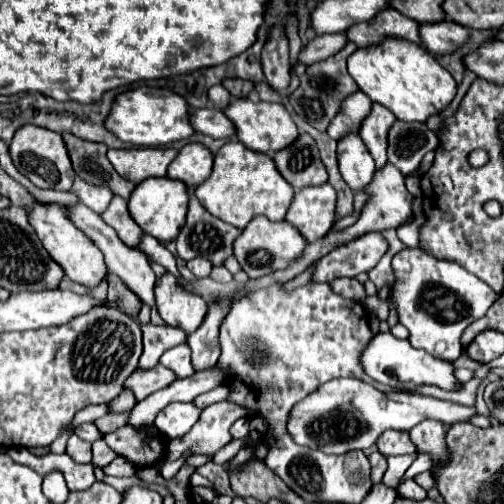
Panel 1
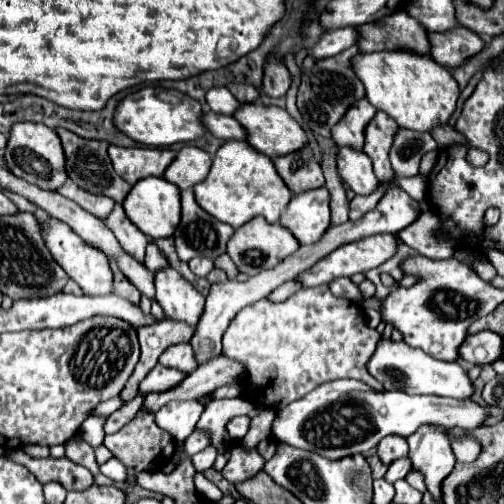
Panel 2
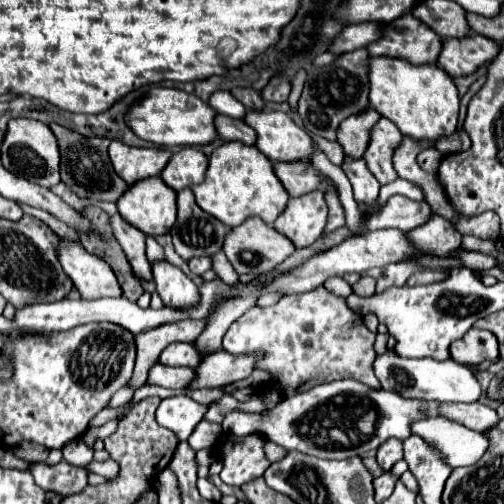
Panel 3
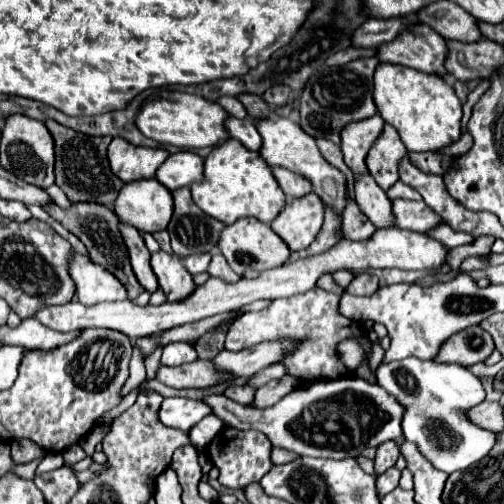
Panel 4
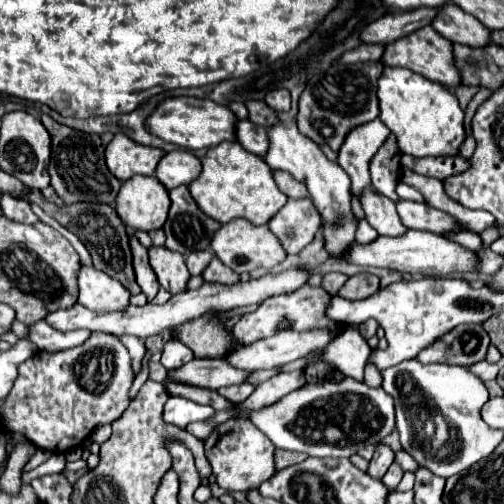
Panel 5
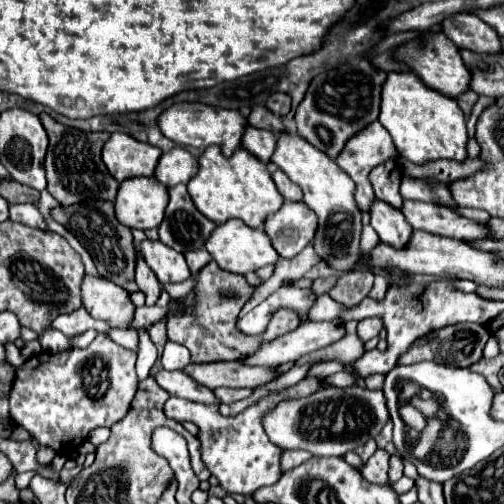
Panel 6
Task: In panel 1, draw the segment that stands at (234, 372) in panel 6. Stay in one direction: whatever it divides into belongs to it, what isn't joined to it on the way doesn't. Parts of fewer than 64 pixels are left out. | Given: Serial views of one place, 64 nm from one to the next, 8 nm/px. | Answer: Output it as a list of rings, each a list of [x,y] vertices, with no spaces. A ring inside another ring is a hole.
[[[156,364],[154,368],[142,370],[136,368],[124,382],[124,390],[130,390],[136,400],[144,400],[146,396],[150,396],[152,392],[166,388],[168,384],[172,384],[172,380],[176,380],[176,376],[172,376],[172,372],[168,372],[168,368]]]

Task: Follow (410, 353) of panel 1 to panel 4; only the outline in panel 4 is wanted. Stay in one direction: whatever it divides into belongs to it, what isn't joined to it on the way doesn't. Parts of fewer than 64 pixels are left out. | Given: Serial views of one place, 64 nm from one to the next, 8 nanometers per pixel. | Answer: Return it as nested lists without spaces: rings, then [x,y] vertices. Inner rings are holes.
[[[394,360],[382,362],[376,368],[378,384],[388,390],[392,396],[400,400],[408,408],[404,416],[404,438],[416,442],[418,448],[432,460],[432,464],[448,474],[456,470],[464,470],[470,464],[482,460],[494,446],[496,434],[482,430],[468,422],[464,412],[484,400],[484,388],[478,376],[474,376],[468,368],[458,364],[444,364],[434,360]],[[438,428],[452,438],[450,446],[440,446],[438,442]]]

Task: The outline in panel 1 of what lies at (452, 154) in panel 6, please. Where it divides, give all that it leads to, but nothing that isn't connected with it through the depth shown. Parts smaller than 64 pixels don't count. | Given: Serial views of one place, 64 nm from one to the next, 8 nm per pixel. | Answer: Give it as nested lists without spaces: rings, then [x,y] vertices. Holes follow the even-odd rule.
[[[384,38],[380,44],[368,48],[358,48],[348,58],[348,72],[372,102],[384,104],[394,112],[396,118],[404,122],[424,122],[430,114],[436,114],[456,94],[456,80],[442,68],[434,56],[424,46],[408,42],[404,38]]]

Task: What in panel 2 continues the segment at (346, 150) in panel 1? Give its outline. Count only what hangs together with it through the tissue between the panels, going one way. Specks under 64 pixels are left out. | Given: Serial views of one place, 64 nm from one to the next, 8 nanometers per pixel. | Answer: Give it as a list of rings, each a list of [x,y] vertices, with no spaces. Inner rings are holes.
[[[342,146],[338,150],[338,172],[356,194],[370,194],[378,188],[378,180],[372,170],[372,160],[362,150]]]

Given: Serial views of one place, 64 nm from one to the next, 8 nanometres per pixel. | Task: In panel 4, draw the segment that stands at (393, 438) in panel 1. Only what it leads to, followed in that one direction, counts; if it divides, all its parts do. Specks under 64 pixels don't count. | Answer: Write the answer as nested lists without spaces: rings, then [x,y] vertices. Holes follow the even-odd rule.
[[[388,440],[388,442],[380,444],[380,448],[376,452],[376,458],[374,458],[374,462],[376,462],[376,474],[382,474],[388,468],[392,468],[396,464],[398,456],[400,456],[400,448],[398,448],[396,442]]]

